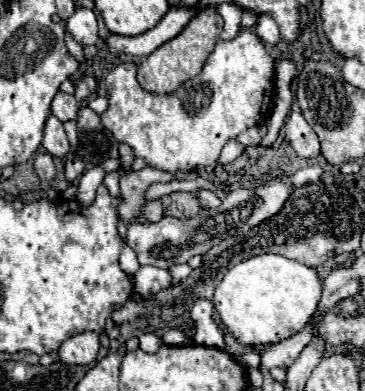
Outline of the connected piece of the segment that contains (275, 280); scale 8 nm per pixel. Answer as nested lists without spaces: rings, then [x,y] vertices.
[[[280,255],[250,257],[224,275],[214,291],[214,309],[224,327],[244,347],[272,345],[296,335],[316,311],[322,285],[318,273],[298,261]]]

